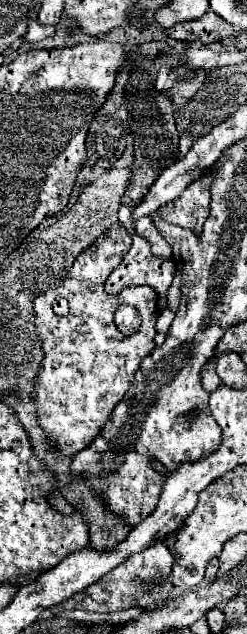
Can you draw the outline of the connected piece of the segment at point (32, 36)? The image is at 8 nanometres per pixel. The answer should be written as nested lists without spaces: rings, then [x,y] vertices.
[[[32,20],[30,26],[28,26],[28,32],[22,36],[22,40],[28,42],[28,44],[36,44],[36,42],[40,42],[44,38],[54,36],[54,34],[56,34],[56,26],[46,26],[46,24],[38,22],[38,20]]]

